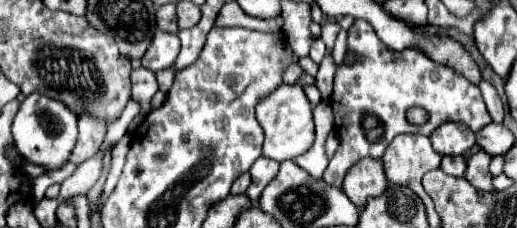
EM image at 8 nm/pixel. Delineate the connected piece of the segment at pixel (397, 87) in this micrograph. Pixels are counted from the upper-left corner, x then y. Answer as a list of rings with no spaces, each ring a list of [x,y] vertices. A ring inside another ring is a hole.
[[[354,20],[348,30],[346,44],[348,52],[354,52],[356,60],[352,64],[342,62],[334,76],[330,102],[340,148],[324,172],[326,184],[340,188],[350,166],[354,166],[360,158],[382,158],[386,146],[398,134],[418,132],[430,136],[430,132],[444,122],[462,122],[472,132],[478,132],[482,126],[492,122],[478,86],[454,74],[450,68],[434,64],[420,50],[406,48],[404,52],[394,52],[386,48],[366,20]],[[414,106],[428,112],[428,124],[414,128],[414,124],[406,120],[406,112]]]

